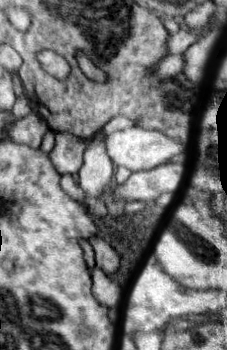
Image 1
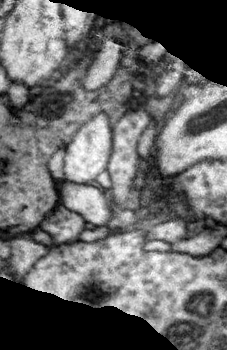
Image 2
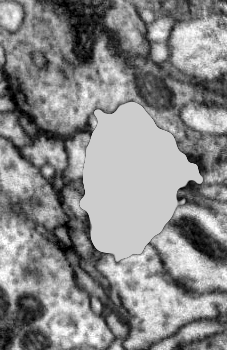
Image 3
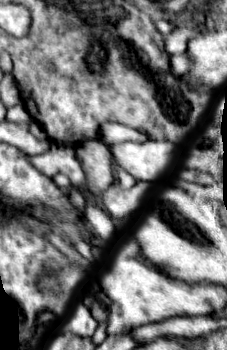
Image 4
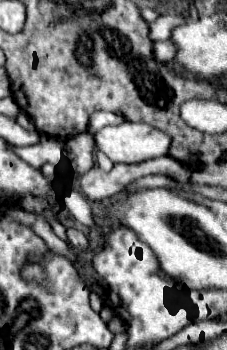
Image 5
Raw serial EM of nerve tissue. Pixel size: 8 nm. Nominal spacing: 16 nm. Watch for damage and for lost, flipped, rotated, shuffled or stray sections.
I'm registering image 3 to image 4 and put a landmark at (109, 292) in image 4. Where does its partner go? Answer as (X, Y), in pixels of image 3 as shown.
(130, 308)

